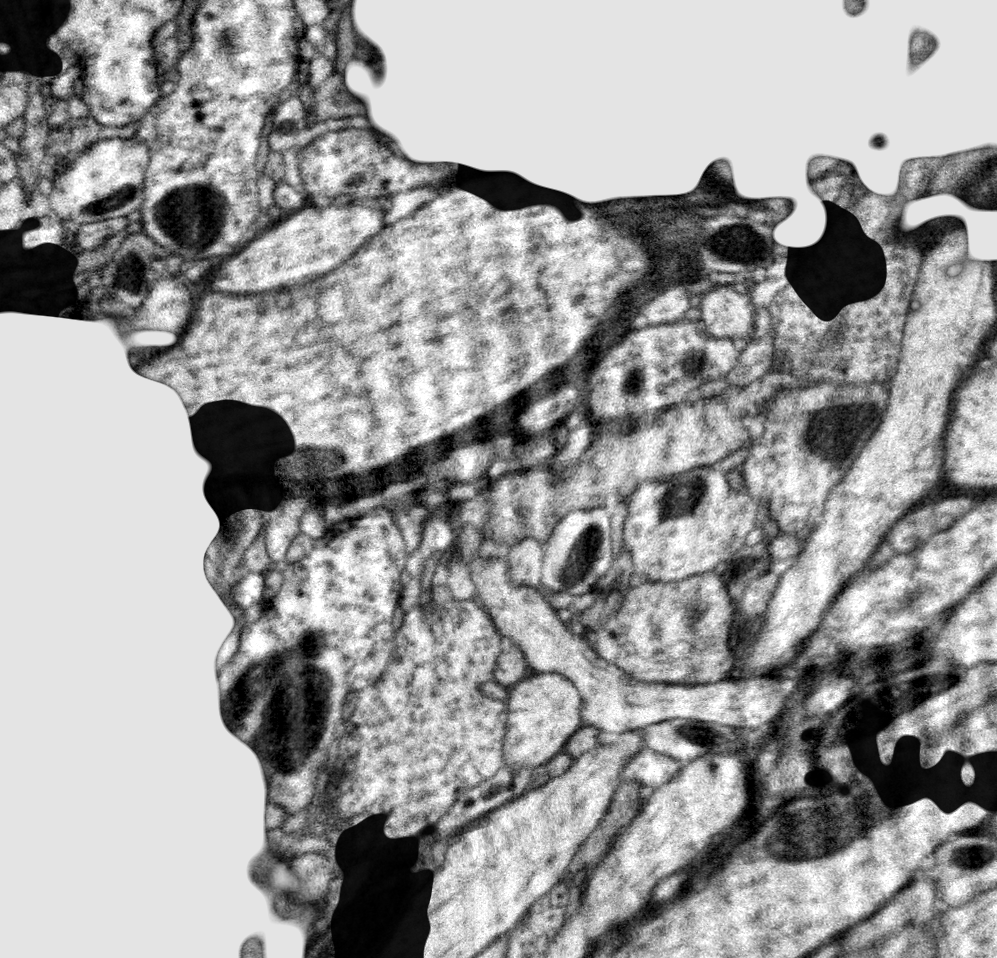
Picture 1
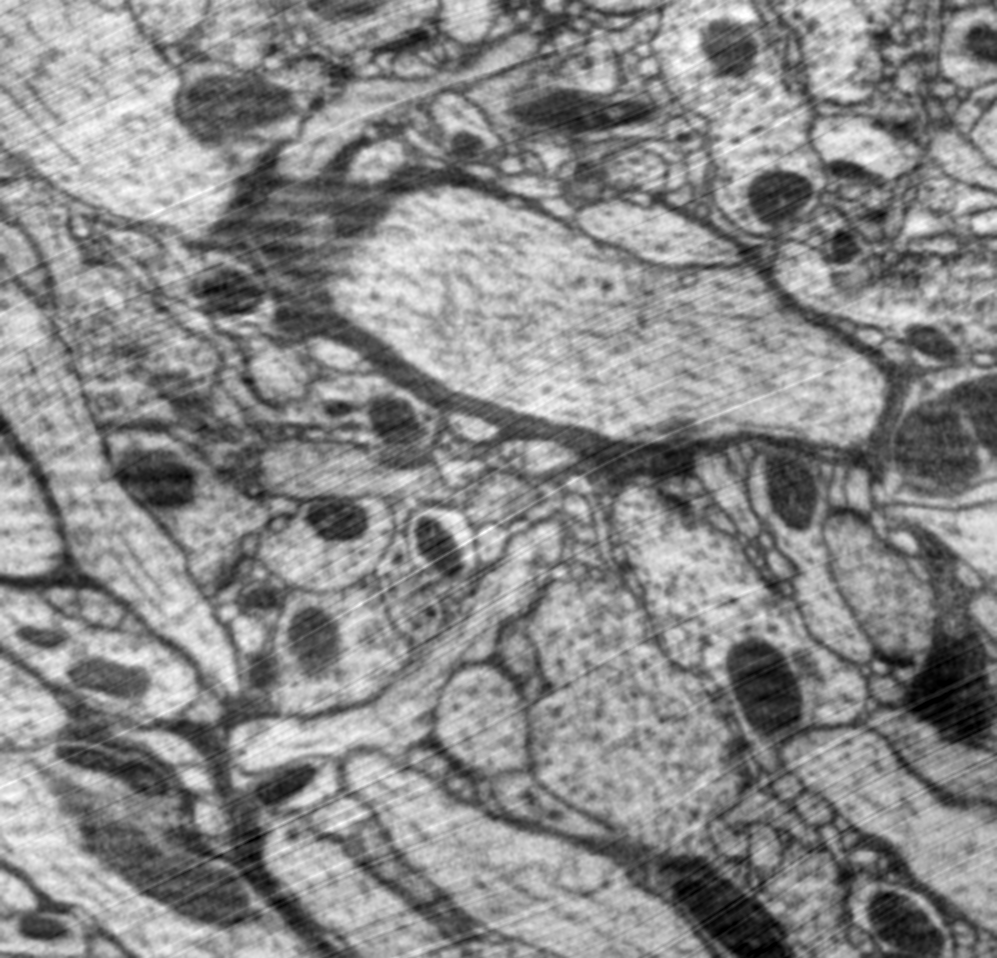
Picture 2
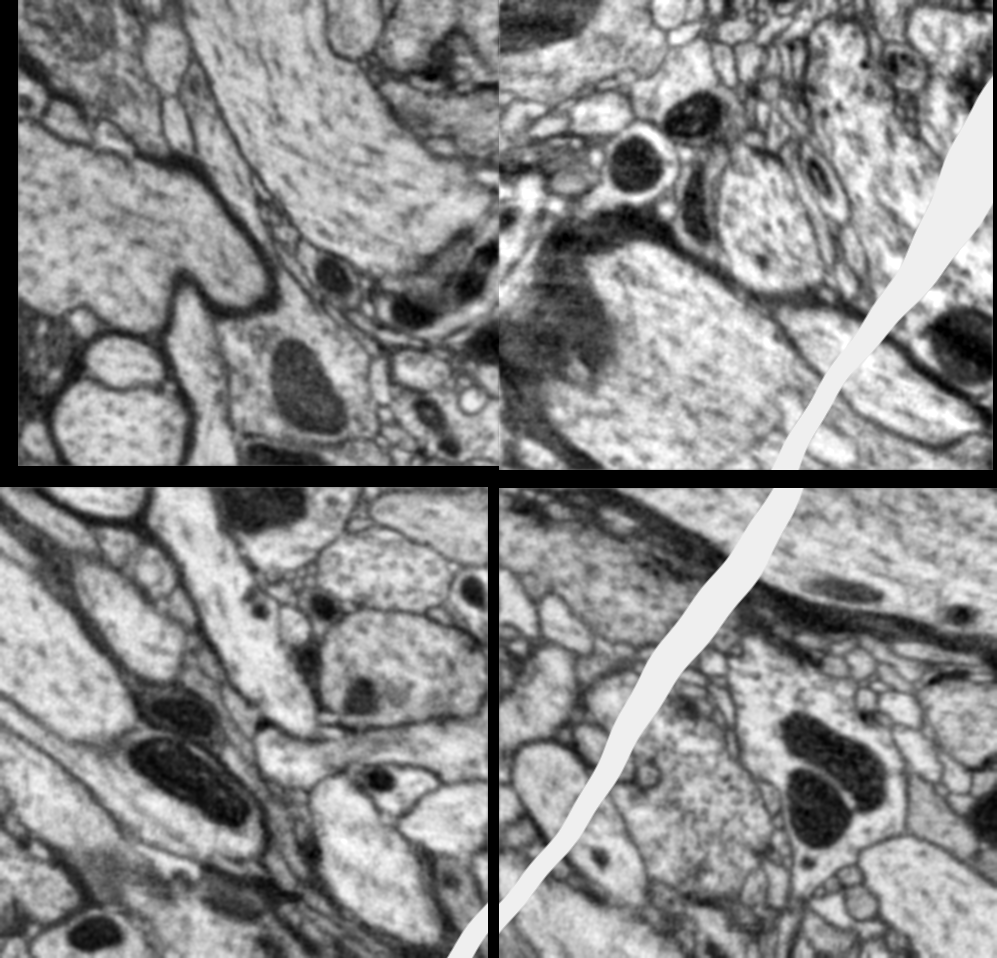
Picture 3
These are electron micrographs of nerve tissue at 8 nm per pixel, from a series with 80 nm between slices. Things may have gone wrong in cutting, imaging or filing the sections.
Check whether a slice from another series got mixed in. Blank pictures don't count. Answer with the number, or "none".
none

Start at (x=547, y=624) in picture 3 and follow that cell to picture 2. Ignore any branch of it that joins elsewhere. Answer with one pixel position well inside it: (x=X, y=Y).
(x=490, y=539)

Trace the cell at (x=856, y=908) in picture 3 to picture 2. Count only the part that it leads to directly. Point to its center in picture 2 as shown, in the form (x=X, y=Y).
(x=811, y=808)

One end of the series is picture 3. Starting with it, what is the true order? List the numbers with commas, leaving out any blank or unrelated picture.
3, 1, 2

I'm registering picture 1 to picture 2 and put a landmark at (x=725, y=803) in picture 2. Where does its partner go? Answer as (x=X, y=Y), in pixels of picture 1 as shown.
(x=353, y=813)

